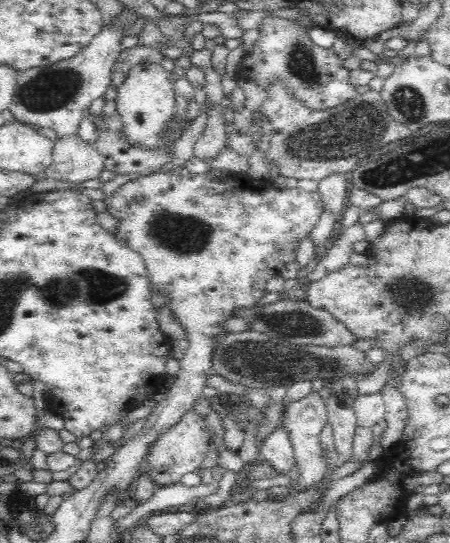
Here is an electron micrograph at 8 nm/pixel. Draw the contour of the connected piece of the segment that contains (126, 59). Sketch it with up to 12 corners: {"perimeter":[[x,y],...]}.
{"perimeter":[[155,46],[122,50],[114,64],[111,88],[125,82],[129,68],[145,62],[160,65],[164,55]]}

